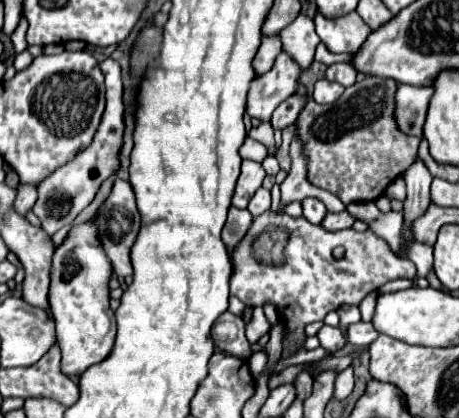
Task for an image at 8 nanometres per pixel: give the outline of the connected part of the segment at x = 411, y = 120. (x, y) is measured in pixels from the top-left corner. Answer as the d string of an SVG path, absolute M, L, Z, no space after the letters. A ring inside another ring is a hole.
M399 85L395 93L395 121L403 133L417 137L423 135L423 123L431 95L431 87Z

